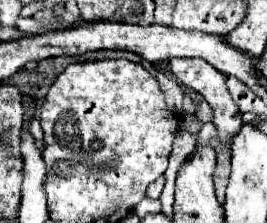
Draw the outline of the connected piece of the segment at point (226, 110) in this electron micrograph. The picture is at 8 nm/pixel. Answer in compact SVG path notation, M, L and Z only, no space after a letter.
M170 59L170 69L172 69L172 73L178 77L178 81L182 85L198 91L210 103L212 113L214 113L212 123L216 125L218 141L222 145L232 145L234 133L238 133L238 129L242 127L242 113L240 113L240 109L236 107L236 103L232 101L230 93L228 93L228 87L224 83L224 75L220 71L216 71L210 63L202 61L202 59Z

